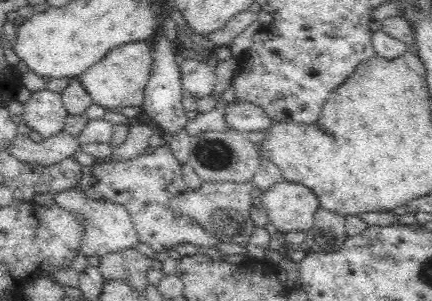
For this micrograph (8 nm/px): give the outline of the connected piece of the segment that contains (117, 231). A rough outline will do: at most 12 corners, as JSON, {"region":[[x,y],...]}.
{"region":[[76,187],[53,195],[83,225],[81,255],[136,249],[128,210]]}

